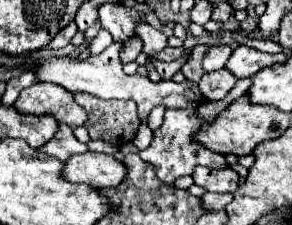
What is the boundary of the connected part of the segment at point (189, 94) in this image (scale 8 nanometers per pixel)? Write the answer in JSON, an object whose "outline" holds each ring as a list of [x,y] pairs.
{"outline":[[[113,43],[101,55],[89,57],[85,61],[67,59],[67,57],[51,57],[51,59],[45,59],[45,61],[37,63],[35,73],[37,73],[39,81],[49,81],[49,83],[61,85],[71,93],[85,91],[85,93],[91,93],[91,95],[101,97],[101,99],[133,99],[139,107],[141,123],[147,123],[147,117],[149,117],[151,109],[155,109],[157,105],[163,105],[165,109],[171,109],[171,107],[189,107],[193,103],[205,103],[207,101],[207,99],[203,99],[203,95],[199,95],[199,87],[191,81],[183,81],[183,83],[157,81],[155,83],[149,77],[125,75],[123,65],[119,61],[119,51],[121,51],[121,45]]]}

